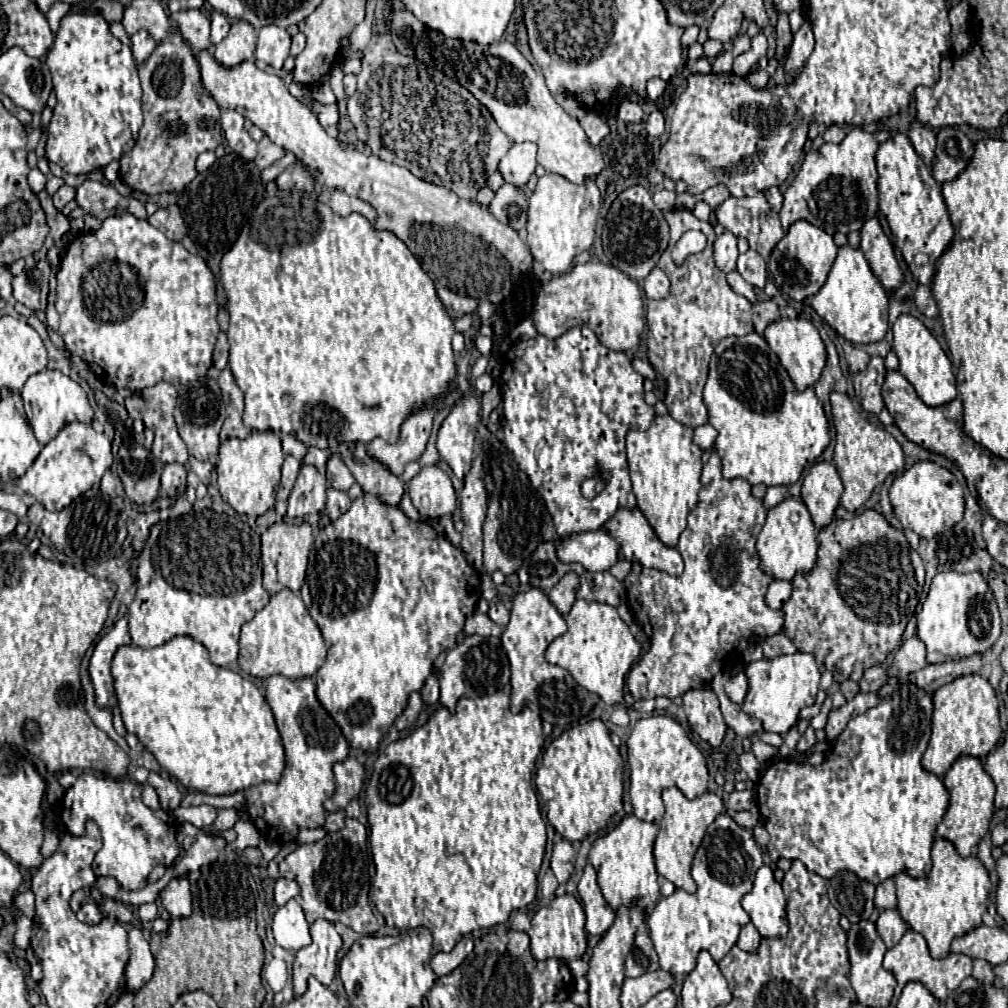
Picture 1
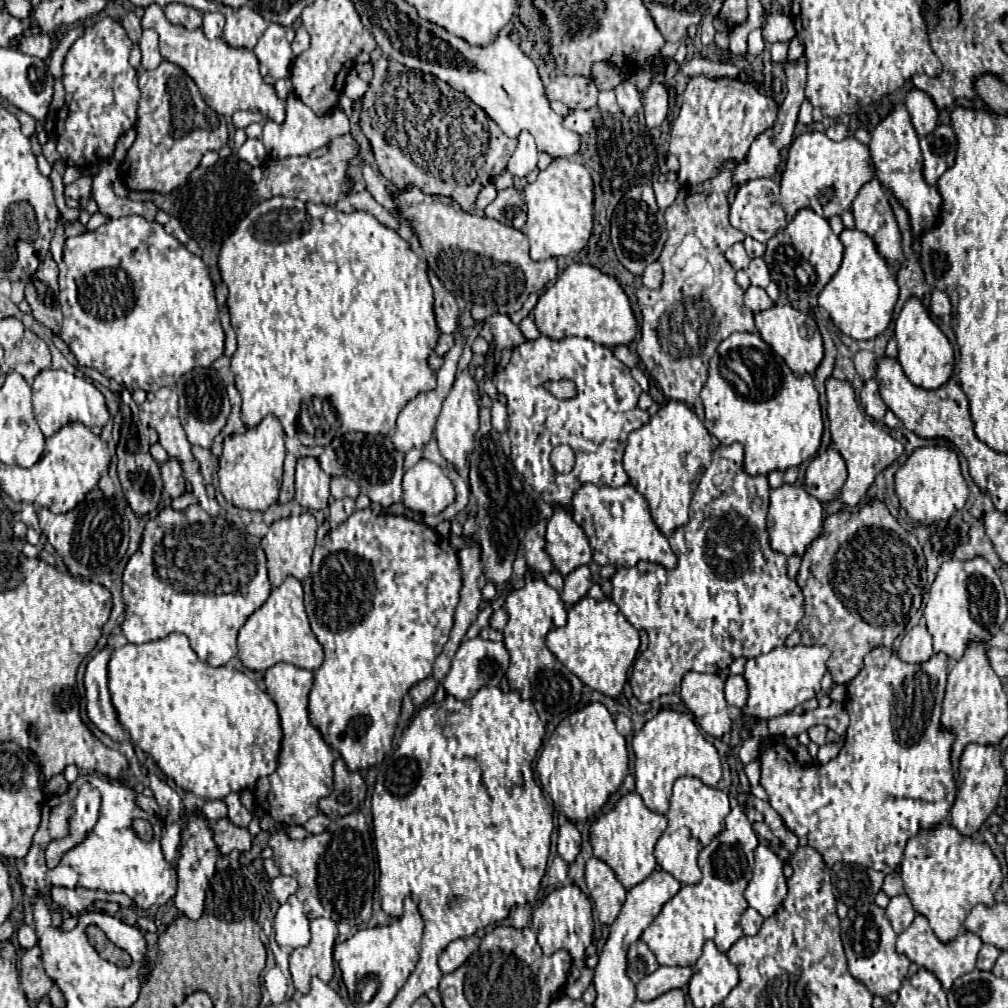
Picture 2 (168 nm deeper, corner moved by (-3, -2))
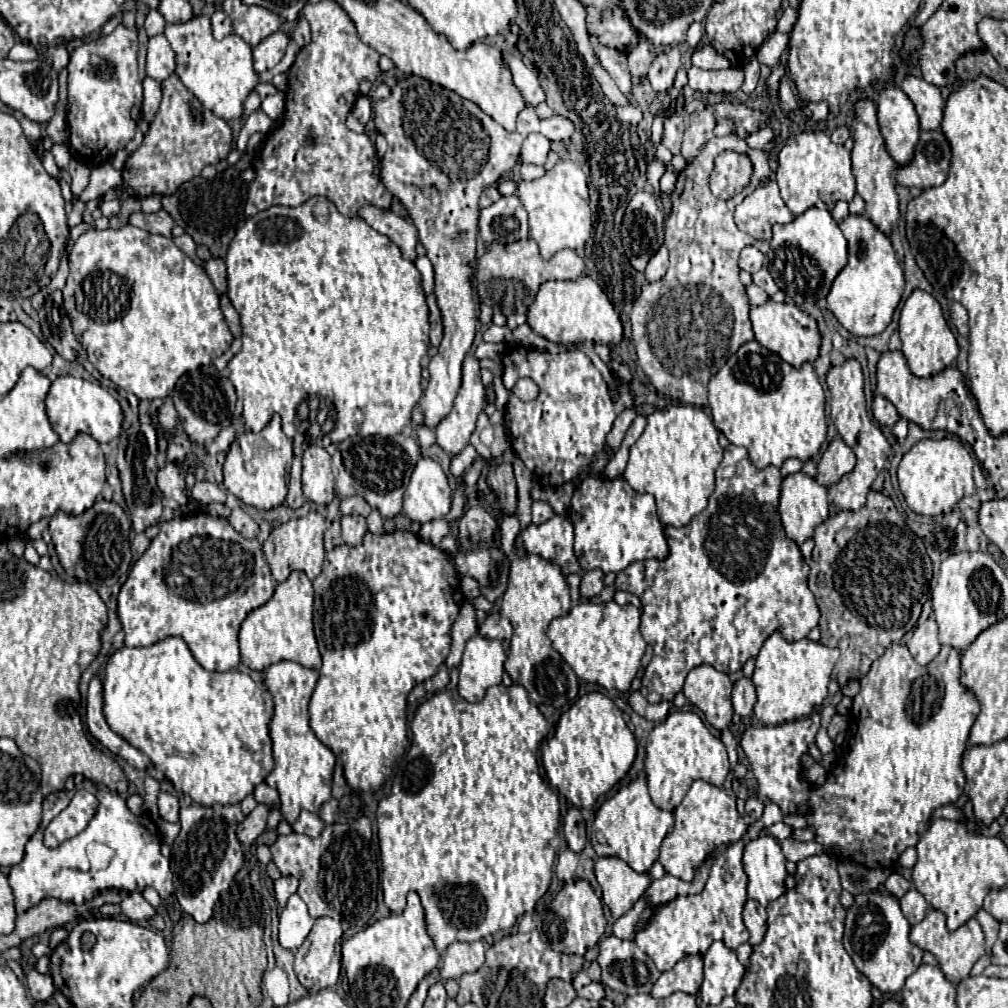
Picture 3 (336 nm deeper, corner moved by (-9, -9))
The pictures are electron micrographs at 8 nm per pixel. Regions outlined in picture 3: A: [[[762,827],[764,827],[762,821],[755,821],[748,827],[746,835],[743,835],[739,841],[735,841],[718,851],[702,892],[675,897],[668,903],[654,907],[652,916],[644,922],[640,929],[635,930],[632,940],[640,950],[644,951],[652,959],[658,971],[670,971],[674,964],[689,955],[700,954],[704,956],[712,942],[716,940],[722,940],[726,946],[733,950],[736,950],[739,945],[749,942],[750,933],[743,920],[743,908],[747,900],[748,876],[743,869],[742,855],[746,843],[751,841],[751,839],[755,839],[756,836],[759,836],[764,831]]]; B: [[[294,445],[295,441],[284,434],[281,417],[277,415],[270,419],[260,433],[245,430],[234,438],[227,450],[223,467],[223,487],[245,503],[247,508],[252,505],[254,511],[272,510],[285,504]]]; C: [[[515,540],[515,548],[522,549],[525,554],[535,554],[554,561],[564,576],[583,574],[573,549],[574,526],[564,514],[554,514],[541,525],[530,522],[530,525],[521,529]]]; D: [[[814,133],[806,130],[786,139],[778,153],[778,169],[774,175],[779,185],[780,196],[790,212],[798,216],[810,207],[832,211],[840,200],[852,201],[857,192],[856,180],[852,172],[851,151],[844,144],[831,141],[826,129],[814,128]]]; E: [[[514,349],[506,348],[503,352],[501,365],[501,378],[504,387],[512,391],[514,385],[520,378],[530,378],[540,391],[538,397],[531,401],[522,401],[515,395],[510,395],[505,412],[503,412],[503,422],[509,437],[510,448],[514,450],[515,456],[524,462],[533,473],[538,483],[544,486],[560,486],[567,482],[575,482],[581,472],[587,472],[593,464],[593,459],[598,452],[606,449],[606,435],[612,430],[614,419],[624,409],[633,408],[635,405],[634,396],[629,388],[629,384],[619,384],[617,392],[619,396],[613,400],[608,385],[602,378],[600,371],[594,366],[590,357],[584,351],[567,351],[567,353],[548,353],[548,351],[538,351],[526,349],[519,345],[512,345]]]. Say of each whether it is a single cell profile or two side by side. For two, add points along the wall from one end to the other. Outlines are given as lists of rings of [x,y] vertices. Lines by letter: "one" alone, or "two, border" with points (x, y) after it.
A: one
B: one
C: one
D: one
E: one

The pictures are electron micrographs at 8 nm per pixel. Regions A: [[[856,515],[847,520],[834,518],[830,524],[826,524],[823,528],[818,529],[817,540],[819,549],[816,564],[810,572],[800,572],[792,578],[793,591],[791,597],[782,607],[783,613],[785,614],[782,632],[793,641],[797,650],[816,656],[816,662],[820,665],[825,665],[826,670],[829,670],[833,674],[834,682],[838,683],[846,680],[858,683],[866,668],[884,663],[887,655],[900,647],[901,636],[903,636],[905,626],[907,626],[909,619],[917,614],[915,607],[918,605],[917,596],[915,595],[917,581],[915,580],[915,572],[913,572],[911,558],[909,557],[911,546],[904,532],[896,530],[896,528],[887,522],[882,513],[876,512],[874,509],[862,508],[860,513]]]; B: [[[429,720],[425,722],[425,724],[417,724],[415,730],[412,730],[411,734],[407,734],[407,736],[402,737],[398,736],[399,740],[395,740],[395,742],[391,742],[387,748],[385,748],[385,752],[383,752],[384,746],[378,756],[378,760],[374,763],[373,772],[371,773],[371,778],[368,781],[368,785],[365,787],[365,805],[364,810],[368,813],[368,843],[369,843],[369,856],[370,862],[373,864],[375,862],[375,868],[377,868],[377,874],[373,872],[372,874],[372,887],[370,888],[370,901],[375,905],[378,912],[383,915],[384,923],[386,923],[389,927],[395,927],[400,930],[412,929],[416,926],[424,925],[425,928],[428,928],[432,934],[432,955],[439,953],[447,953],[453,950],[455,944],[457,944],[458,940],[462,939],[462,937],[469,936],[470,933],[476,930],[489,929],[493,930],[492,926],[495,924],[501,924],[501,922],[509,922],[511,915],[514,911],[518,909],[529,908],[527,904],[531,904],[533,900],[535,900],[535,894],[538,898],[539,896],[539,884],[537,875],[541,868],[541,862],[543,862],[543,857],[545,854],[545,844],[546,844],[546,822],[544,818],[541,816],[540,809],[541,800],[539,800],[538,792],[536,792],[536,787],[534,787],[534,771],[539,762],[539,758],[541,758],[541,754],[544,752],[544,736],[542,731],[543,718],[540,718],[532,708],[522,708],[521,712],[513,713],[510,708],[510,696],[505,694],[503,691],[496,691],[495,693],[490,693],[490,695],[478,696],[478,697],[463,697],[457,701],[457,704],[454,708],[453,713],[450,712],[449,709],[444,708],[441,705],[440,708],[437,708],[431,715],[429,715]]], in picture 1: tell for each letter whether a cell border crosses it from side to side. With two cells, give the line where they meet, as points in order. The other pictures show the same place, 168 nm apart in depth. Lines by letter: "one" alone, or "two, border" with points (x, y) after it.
A: one
B: one

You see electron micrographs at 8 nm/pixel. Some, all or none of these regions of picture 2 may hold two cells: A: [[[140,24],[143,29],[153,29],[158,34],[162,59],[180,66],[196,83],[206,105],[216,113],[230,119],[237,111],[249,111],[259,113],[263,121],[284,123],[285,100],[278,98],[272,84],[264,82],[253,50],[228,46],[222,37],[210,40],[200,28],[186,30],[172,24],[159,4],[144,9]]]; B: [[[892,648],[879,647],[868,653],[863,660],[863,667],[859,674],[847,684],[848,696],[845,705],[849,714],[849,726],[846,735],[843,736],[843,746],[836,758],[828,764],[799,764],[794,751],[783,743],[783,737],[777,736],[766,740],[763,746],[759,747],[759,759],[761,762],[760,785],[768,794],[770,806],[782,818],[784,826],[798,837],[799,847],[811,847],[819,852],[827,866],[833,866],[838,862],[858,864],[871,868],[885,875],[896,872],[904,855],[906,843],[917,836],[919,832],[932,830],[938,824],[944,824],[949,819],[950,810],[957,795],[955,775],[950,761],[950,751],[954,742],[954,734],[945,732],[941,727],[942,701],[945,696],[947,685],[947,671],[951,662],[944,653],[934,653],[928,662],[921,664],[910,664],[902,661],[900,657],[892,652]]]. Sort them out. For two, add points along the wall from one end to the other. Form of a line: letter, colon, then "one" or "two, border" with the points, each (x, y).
A: one
B: one

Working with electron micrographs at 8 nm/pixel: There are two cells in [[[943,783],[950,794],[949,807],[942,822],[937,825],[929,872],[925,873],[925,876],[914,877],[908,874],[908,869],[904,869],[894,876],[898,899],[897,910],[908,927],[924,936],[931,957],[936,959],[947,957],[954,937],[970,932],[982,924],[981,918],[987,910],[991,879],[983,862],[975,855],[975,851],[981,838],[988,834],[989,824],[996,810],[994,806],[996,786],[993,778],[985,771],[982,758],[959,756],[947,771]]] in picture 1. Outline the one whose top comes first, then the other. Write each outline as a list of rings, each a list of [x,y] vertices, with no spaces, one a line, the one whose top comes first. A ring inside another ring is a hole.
[[[965,755],[955,760],[947,771],[943,783],[950,794],[949,807],[942,822],[937,825],[936,837],[951,841],[960,856],[972,856],[981,838],[988,834],[989,824],[996,810],[994,806],[996,786],[993,778],[985,771],[982,758]]]
[[[936,837],[931,851],[932,865],[925,876],[914,877],[908,874],[908,869],[901,870],[895,877],[896,894],[898,899],[897,910],[908,927],[921,933],[927,941],[932,958],[945,958],[950,953],[954,937],[961,936],[981,926],[983,914],[987,910],[991,879],[983,862],[977,855],[960,856],[955,845],[946,838]]]

